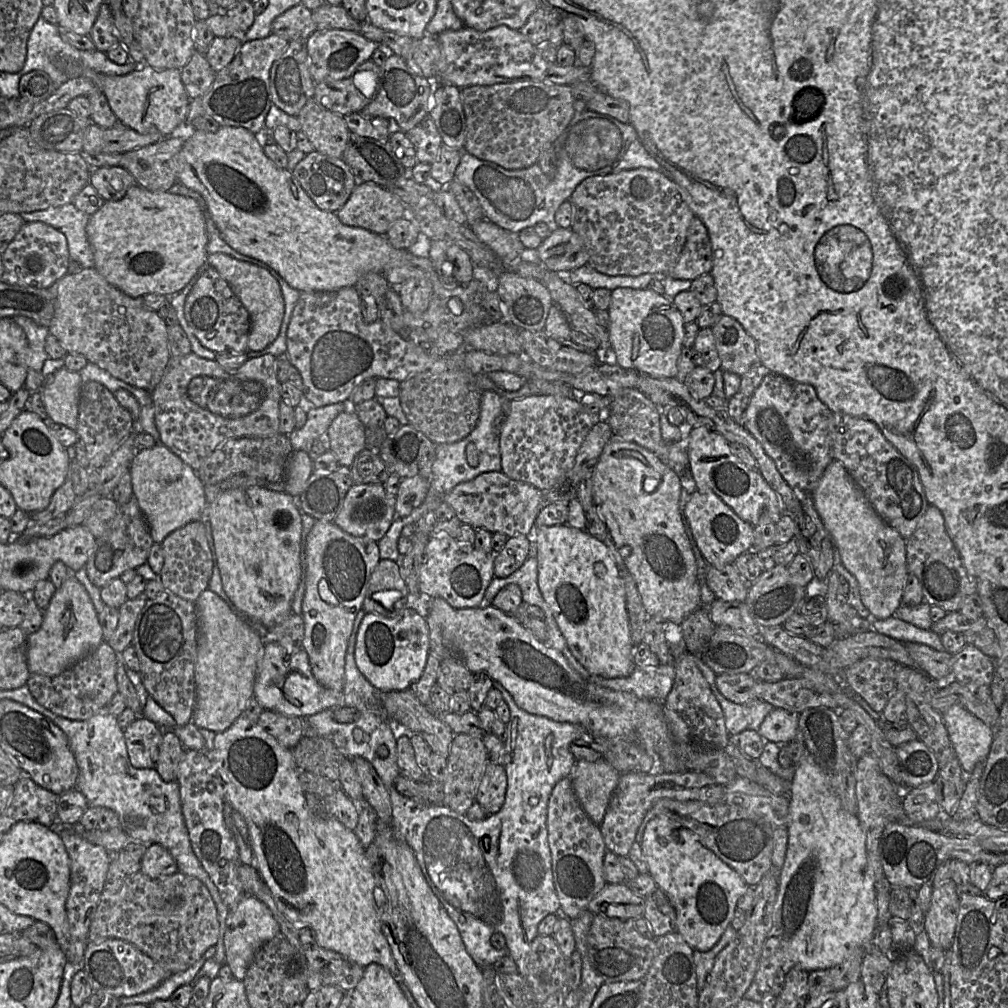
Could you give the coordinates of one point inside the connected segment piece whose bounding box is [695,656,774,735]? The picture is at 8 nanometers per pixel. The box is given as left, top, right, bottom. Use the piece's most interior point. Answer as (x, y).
(738, 717)

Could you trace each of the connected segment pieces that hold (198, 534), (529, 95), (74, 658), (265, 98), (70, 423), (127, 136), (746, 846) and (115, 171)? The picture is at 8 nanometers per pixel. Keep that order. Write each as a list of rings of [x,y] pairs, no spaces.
[[[202,521],[189,522],[171,532],[162,542],[164,563],[159,574],[164,589],[183,599],[195,602],[202,591],[208,589],[213,562]]]
[[[515,81],[461,88],[466,118],[463,150],[504,169],[526,169],[536,164],[546,145],[554,145],[575,115],[571,85],[543,81]]]
[[[73,573],[56,588],[38,631],[28,636],[27,662],[31,674],[57,676],[95,650],[103,640],[103,631],[92,600]]]
[[[271,33],[269,36],[244,41],[233,60],[216,73],[210,89],[188,105],[186,123],[192,123],[197,117],[212,117],[220,126],[242,127],[253,134],[265,125],[265,119],[272,106],[270,97],[270,69],[273,62],[286,50],[289,41]]]
[[[62,367],[54,373],[49,384],[43,384],[40,392],[48,418],[76,430],[78,406],[83,386],[79,372]]]
[[[91,123],[85,131],[83,151],[90,154],[125,153],[158,143],[163,138],[159,132],[140,134],[121,123],[111,128]]]
[[[669,798],[657,800],[652,809],[656,815],[676,821],[697,835],[701,843],[734,869],[749,887],[755,887],[772,869],[773,828],[768,822],[740,805],[709,805],[699,801],[679,801]]]
[[[120,166],[91,169],[89,183],[106,202],[121,200],[127,190],[137,184],[135,178]]]

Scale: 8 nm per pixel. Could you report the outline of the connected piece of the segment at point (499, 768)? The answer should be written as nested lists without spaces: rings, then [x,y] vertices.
[[[487,763],[479,781],[475,802],[487,815],[492,815],[502,808],[507,791],[507,775],[504,765]]]

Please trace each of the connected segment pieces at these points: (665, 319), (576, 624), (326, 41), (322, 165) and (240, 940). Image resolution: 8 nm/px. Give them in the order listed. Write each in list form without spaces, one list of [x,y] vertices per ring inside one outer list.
[[[619,287],[612,290],[608,313],[611,349],[606,358],[612,358],[625,369],[634,369],[655,379],[676,378],[678,359],[684,347],[685,322],[673,298],[649,288]]]
[[[568,524],[537,526],[538,587],[575,659],[592,675],[603,678],[629,676],[636,665],[626,608],[624,581],[609,548],[587,530]]]
[[[316,29],[307,39],[306,46],[310,59],[310,73],[315,83],[348,78],[352,76],[357,67],[379,48],[381,42],[365,38],[356,31],[343,29]]]
[[[316,150],[306,154],[292,174],[319,209],[334,213],[344,206],[357,185],[357,178],[342,158],[330,157]]]
[[[245,894],[237,903],[237,905],[230,909],[226,918],[226,928],[224,934],[224,950],[225,963],[230,967],[234,979],[242,981],[246,976],[247,969],[252,962],[257,950],[267,941],[274,938],[280,932],[280,927],[274,919],[268,907],[263,904],[254,895]]]

